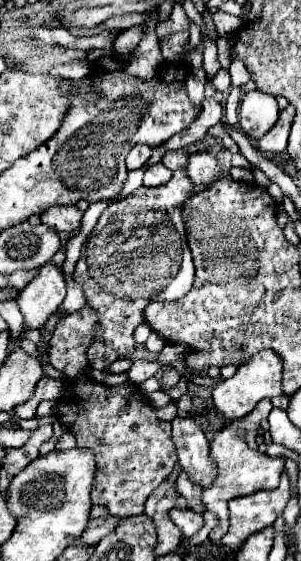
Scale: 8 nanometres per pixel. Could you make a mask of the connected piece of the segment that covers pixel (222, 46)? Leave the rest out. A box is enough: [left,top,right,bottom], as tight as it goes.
[217,37,232,69]

